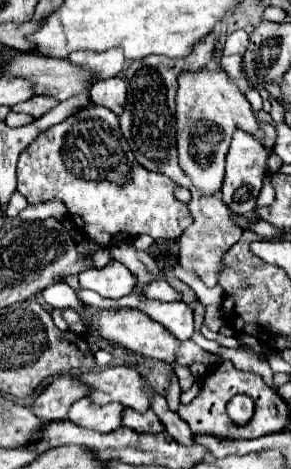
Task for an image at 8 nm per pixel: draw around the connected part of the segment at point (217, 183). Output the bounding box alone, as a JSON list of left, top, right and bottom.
[177,68,259,196]

